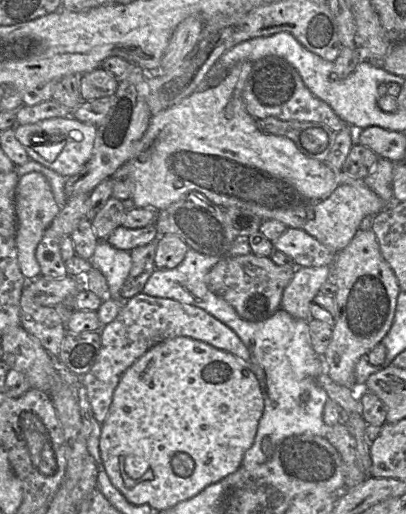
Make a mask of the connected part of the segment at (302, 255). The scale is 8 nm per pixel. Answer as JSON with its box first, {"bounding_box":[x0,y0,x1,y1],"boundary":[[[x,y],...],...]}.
{"bounding_box":[272,228,336,267],"boundary":[[[288,228],[272,242],[276,251],[292,258],[296,267],[332,266],[336,255],[303,230]]]}

